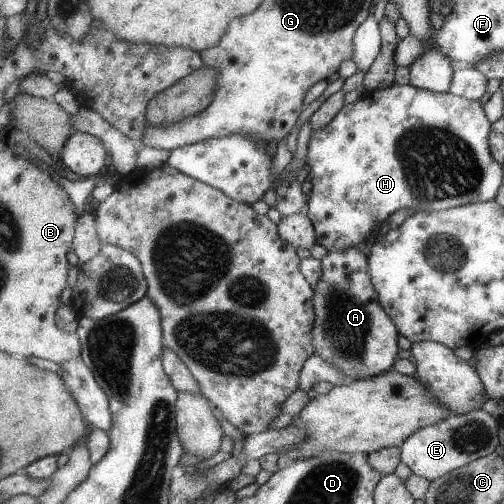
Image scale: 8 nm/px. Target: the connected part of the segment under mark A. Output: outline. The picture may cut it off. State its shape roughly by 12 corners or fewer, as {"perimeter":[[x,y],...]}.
{"perimeter":[[359,248],[328,252],[316,354],[351,380],[393,370],[400,329]]}

